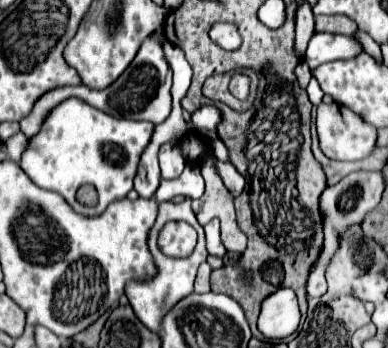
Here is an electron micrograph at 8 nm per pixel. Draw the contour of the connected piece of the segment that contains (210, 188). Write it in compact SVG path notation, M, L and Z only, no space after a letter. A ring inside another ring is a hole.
M211 164L203 166L205 178L205 194L199 199L193 199L193 211L198 222L204 226L211 221L213 216L219 216L221 224L237 224L233 196L225 188L223 180L215 172Z

